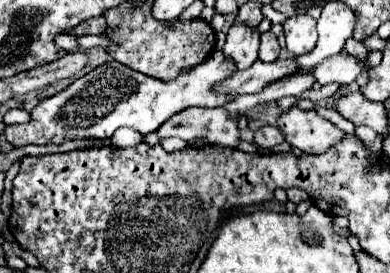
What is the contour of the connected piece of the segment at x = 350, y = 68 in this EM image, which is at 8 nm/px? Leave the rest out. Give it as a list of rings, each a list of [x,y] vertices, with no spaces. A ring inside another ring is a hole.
[[[338,53],[336,57],[330,57],[326,59],[320,67],[314,69],[314,77],[320,85],[326,85],[326,83],[340,83],[340,85],[348,85],[352,81],[356,81],[358,73],[364,69],[366,65],[358,63],[352,55],[348,53]]]

